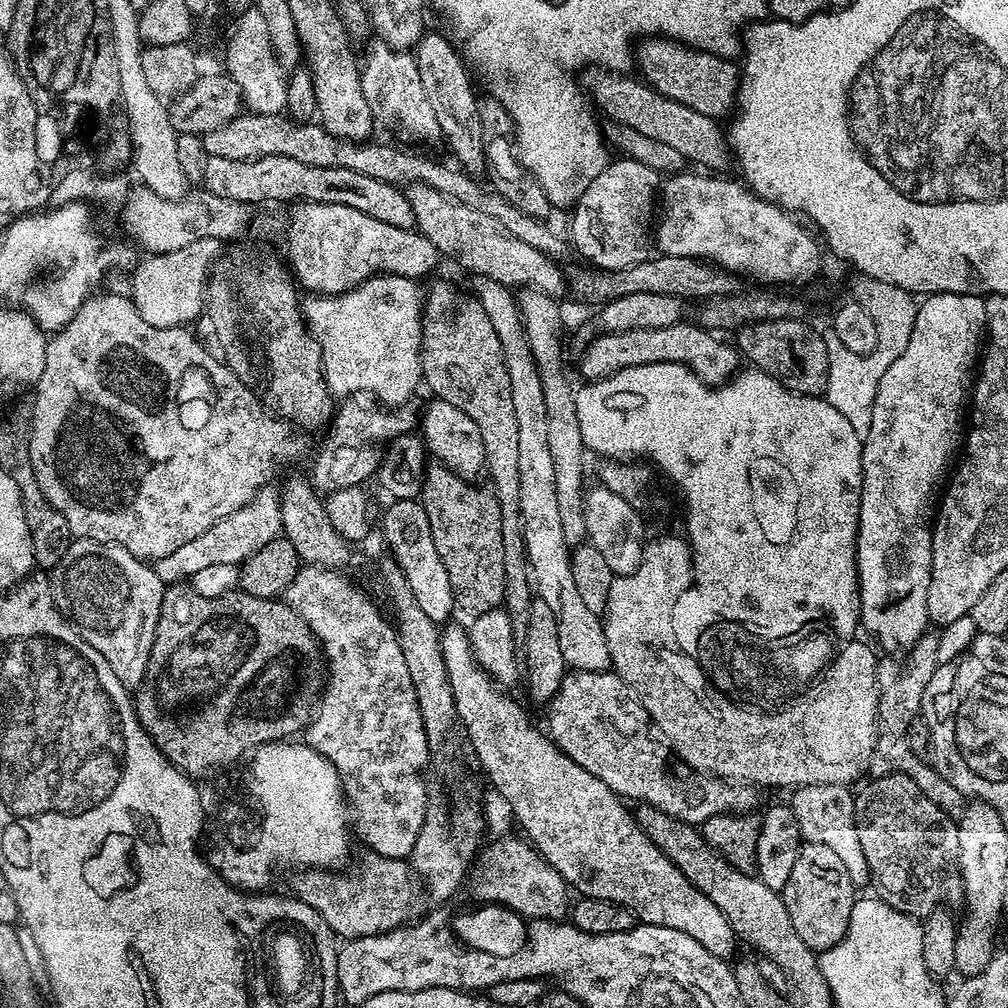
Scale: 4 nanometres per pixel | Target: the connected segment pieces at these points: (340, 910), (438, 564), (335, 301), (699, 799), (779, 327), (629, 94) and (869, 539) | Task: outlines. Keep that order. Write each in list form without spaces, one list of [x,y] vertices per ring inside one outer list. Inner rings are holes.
[[[365,851],[364,857],[357,862],[353,868],[345,872],[334,872],[335,870],[300,870],[300,873],[292,880],[291,895],[297,900],[306,902],[322,914],[326,926],[341,941],[357,940],[367,936],[379,936],[381,932],[390,932],[394,928],[401,927],[412,908],[412,880],[414,873],[407,859],[386,858],[379,856],[376,852]]]
[[[419,499],[415,500],[392,500],[389,508],[384,512],[384,540],[388,543],[391,559],[402,570],[410,590],[414,590],[414,599],[426,618],[437,622],[443,621],[443,616],[448,616],[456,608],[456,599],[450,586],[450,574],[446,574],[446,566],[442,566],[442,558],[438,558],[438,550],[434,547],[434,534],[430,534],[430,518],[426,518],[426,510]]]
[[[381,274],[371,276],[369,280],[364,280],[358,287],[352,288],[349,292],[338,292],[331,296],[321,296],[312,294],[303,301],[302,311],[304,322],[309,333],[316,339],[316,344],[320,347],[320,366],[324,369],[324,381],[328,383],[328,391],[336,398],[347,398],[357,394],[367,394],[375,398],[386,406],[402,406],[412,396],[412,391],[416,387],[421,387],[422,373],[420,370],[420,326],[422,323],[422,313],[424,311],[425,293],[420,292],[420,288],[415,279],[411,276],[393,276],[391,274]]]
[[[569,671],[565,675],[562,686],[556,692],[556,696],[547,705],[548,728],[550,738],[563,752],[571,753],[572,760],[582,766],[582,770],[590,770],[594,778],[602,778],[610,790],[621,794],[636,796],[648,788],[646,802],[651,808],[665,812],[667,816],[673,816],[681,820],[683,824],[702,826],[708,819],[724,813],[751,813],[756,804],[755,787],[744,782],[729,782],[713,774],[705,774],[693,770],[684,772],[667,772],[664,769],[664,752],[652,741],[648,733],[650,729],[650,717],[647,708],[644,707],[641,697],[636,689],[631,688],[615,671],[607,672],[578,672]]]
[[[800,318],[790,320],[759,320],[757,324],[746,324],[735,333],[735,343],[742,353],[743,359],[759,371],[768,373],[775,380],[780,381],[785,388],[792,392],[799,392],[802,396],[820,396],[828,391],[828,356],[827,348],[819,331],[810,325],[803,324]]]
[[[592,70],[587,73],[588,88],[592,91],[592,96],[596,99],[598,107],[602,108],[606,115],[612,119],[619,127],[633,128],[638,130],[638,134],[646,134],[646,138],[658,138],[658,142],[667,142],[669,146],[674,146],[680,154],[684,156],[685,161],[692,160],[704,170],[724,170],[730,164],[730,140],[724,132],[720,129],[721,121],[714,117],[707,117],[706,114],[698,114],[698,110],[691,109],[682,102],[674,102],[670,98],[666,98],[651,84],[645,82],[643,79],[628,76],[632,74],[621,74],[611,70]]]
[[[934,292],[925,295],[919,301],[920,309],[914,318],[914,330],[910,334],[910,342],[906,342],[906,350],[890,362],[890,370],[882,374],[878,394],[874,398],[874,410],[870,418],[870,430],[862,440],[862,470],[864,485],[860,495],[860,529],[856,532],[856,575],[858,577],[858,595],[860,597],[860,624],[868,632],[876,636],[889,636],[904,646],[913,645],[929,627],[928,591],[930,590],[930,574],[932,573],[932,529],[934,527],[934,500],[936,483],[944,476],[944,467],[948,459],[957,452],[966,432],[966,409],[970,404],[970,389],[974,384],[974,373],[978,368],[978,357],[982,352],[982,341],[986,336],[988,310],[985,301],[979,296],[967,296],[957,292]]]

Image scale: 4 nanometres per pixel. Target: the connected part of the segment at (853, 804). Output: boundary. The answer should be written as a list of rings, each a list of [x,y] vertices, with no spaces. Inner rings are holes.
[[[802,784],[791,794],[790,807],[805,841],[825,844],[838,858],[853,878],[869,875],[868,863],[862,850],[858,827],[858,800],[852,797],[852,788],[847,784]]]

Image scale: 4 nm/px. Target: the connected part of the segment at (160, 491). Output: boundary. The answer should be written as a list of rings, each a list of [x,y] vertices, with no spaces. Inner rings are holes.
[[[92,294],[66,327],[51,333],[46,346],[46,366],[42,366],[42,378],[38,378],[34,389],[36,401],[30,411],[28,453],[38,490],[42,490],[46,502],[66,518],[66,526],[70,526],[73,537],[117,544],[145,562],[161,560],[166,554],[174,554],[178,546],[194,542],[194,538],[210,530],[214,522],[246,506],[271,481],[268,479],[275,474],[279,464],[288,464],[303,454],[304,440],[300,437],[303,435],[289,421],[267,411],[262,401],[228,369],[223,359],[216,354],[211,356],[187,331],[189,329],[184,326],[166,329],[150,326],[137,314],[127,295]]]

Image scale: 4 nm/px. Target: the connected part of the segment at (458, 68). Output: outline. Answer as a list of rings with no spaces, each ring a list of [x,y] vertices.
[[[429,31],[416,45],[414,55],[418,74],[422,74],[422,87],[430,97],[430,106],[438,118],[443,143],[448,143],[453,158],[457,160],[453,161],[462,166],[469,176],[480,178],[483,172],[485,175],[486,161],[482,142],[482,118],[478,114],[478,92],[472,89],[473,77],[470,75],[469,65],[458,51],[457,45],[445,36]]]

